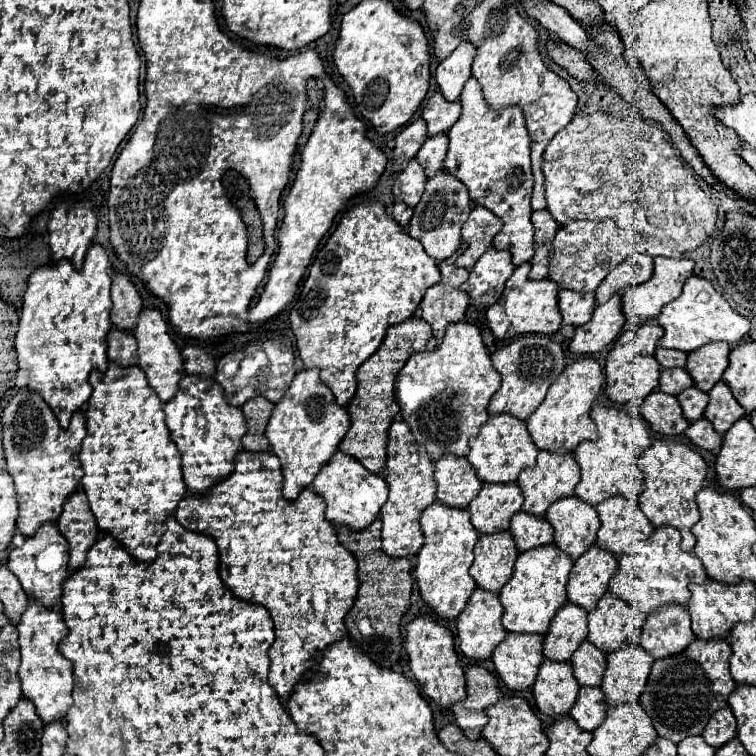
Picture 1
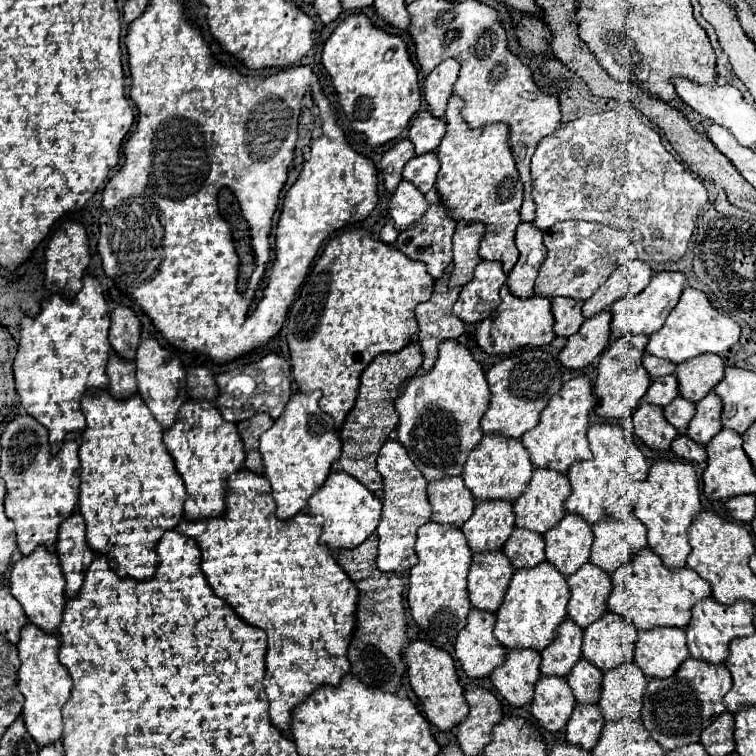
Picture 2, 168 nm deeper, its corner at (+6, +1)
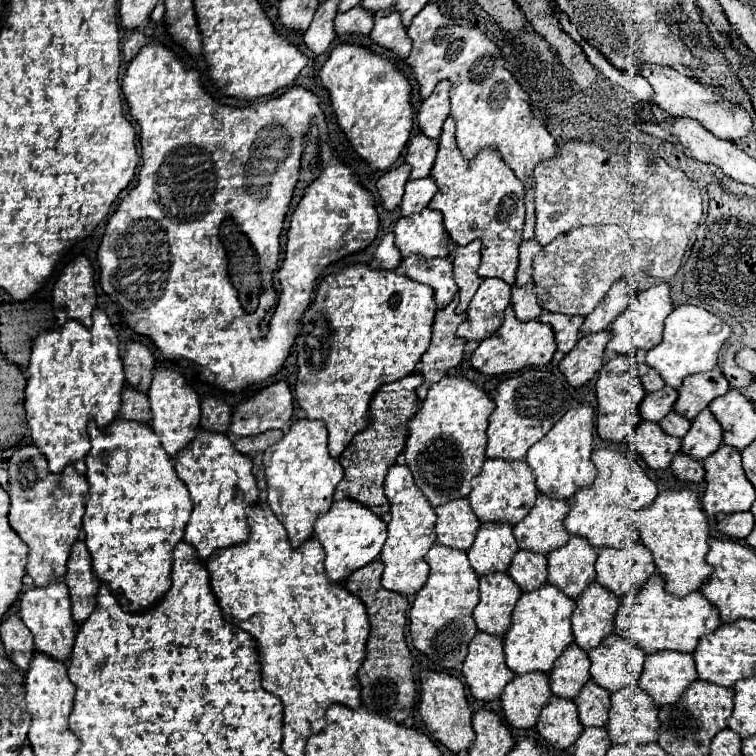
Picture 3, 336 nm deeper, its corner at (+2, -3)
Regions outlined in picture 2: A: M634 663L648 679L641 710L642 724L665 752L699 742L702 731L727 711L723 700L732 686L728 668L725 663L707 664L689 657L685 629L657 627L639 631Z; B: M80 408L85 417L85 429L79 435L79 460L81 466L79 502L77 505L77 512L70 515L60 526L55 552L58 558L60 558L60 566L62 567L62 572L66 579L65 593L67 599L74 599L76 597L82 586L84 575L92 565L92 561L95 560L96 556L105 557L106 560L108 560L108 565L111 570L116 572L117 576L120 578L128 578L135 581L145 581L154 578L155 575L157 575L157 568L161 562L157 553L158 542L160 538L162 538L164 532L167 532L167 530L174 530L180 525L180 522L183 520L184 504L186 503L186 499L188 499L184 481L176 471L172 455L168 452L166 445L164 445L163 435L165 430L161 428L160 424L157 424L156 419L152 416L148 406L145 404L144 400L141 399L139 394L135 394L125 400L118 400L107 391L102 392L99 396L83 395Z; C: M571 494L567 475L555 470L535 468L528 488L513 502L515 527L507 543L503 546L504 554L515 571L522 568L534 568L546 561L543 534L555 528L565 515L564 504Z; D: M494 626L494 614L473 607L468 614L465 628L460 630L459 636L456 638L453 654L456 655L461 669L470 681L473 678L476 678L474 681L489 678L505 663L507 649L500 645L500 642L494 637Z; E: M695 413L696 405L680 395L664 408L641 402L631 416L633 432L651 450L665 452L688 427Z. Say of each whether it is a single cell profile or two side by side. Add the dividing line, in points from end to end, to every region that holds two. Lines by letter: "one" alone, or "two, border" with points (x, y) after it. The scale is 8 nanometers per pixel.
A: two, border (688, 656), (672, 675), (661, 679), (648, 679)
B: two, border (77, 512), (83, 518), (87, 546), (96, 555)
C: two, border (515, 527), (523, 527), (542, 535)
D: one
E: two, border (663, 408), (663, 417), (679, 432)

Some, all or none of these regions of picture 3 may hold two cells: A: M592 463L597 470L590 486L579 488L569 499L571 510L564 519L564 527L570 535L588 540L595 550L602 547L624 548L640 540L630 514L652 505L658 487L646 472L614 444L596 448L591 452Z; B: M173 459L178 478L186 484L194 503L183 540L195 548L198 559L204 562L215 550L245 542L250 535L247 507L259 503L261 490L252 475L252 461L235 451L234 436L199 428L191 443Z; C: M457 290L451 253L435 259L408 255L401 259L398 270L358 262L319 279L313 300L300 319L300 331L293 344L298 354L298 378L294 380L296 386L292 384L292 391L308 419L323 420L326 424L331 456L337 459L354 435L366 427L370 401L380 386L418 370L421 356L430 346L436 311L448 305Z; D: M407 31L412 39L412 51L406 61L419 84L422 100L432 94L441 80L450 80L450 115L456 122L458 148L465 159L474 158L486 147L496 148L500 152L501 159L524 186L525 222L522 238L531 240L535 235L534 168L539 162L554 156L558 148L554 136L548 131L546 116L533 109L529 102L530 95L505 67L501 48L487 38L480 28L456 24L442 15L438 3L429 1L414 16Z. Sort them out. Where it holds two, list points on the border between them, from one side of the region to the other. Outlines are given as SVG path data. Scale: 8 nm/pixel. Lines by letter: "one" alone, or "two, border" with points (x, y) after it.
A: one
B: one
C: two, border (397, 271), (428, 285), (433, 292), (433, 300), (437, 308)
D: one

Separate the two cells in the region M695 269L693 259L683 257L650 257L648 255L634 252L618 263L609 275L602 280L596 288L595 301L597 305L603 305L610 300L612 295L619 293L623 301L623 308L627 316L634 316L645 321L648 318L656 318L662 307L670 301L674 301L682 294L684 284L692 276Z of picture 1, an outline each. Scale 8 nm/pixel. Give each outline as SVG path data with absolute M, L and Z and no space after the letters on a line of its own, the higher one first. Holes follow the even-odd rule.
M637 252L626 256L596 288L595 301L597 305L603 305L606 300L610 300L612 295L622 292L627 287L648 281L653 273L652 257Z
M657 256L653 258L653 268L654 273L648 281L633 287L627 287L622 292L619 292L627 316L633 315L640 318L641 321L652 317L656 318L660 314L662 307L680 297L684 284L694 272L695 262L685 256L677 258Z

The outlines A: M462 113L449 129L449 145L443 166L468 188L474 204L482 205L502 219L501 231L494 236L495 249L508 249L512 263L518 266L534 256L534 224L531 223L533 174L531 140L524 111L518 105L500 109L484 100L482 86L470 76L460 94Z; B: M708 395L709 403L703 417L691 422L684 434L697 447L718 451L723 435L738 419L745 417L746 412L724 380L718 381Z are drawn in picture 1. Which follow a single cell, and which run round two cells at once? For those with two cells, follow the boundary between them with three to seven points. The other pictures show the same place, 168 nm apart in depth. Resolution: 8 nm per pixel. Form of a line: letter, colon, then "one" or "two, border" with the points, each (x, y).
A: one
B: two, border (703, 416), (713, 426), (722, 436)

